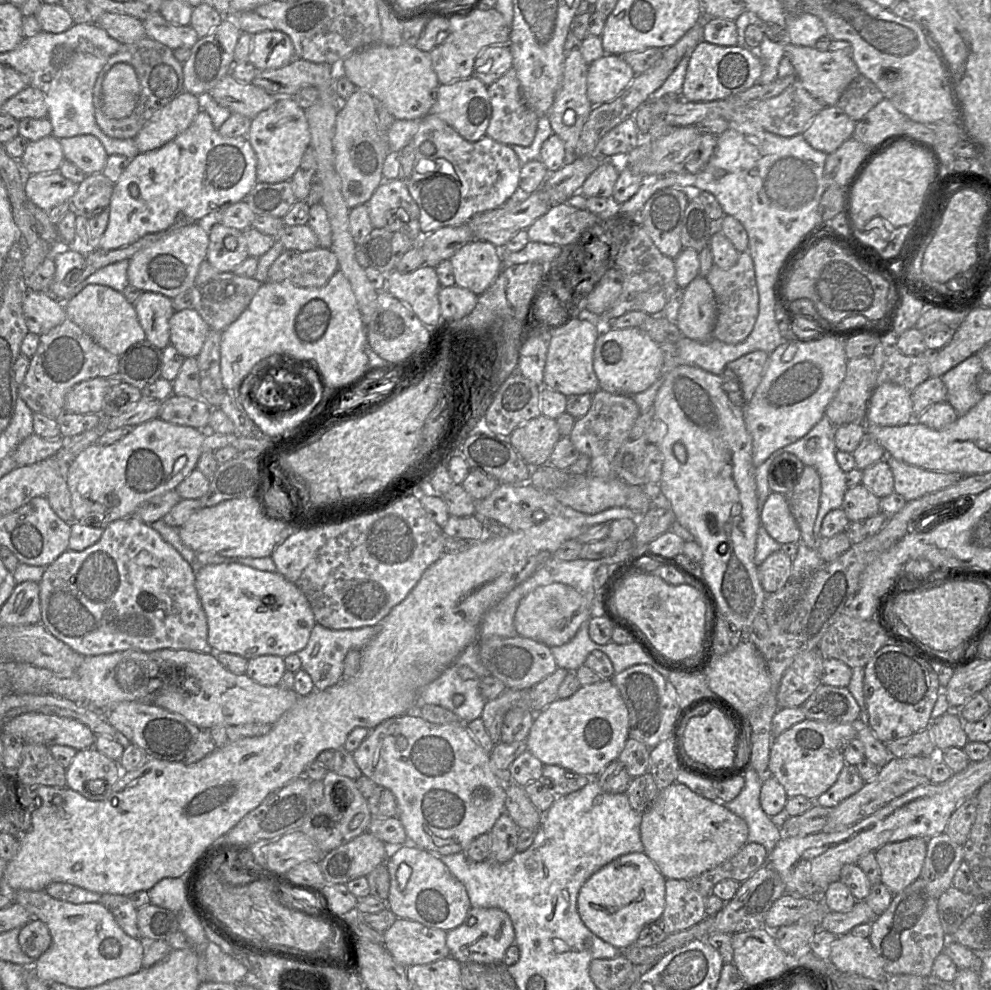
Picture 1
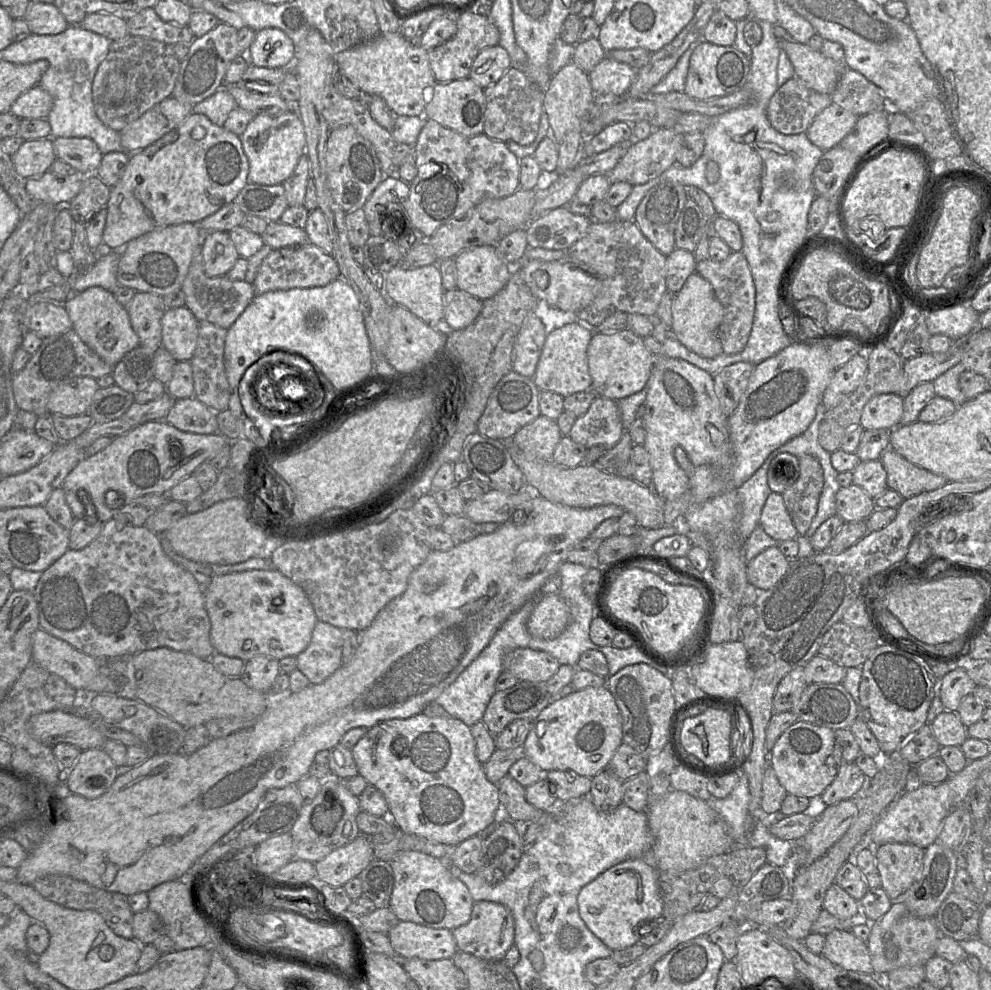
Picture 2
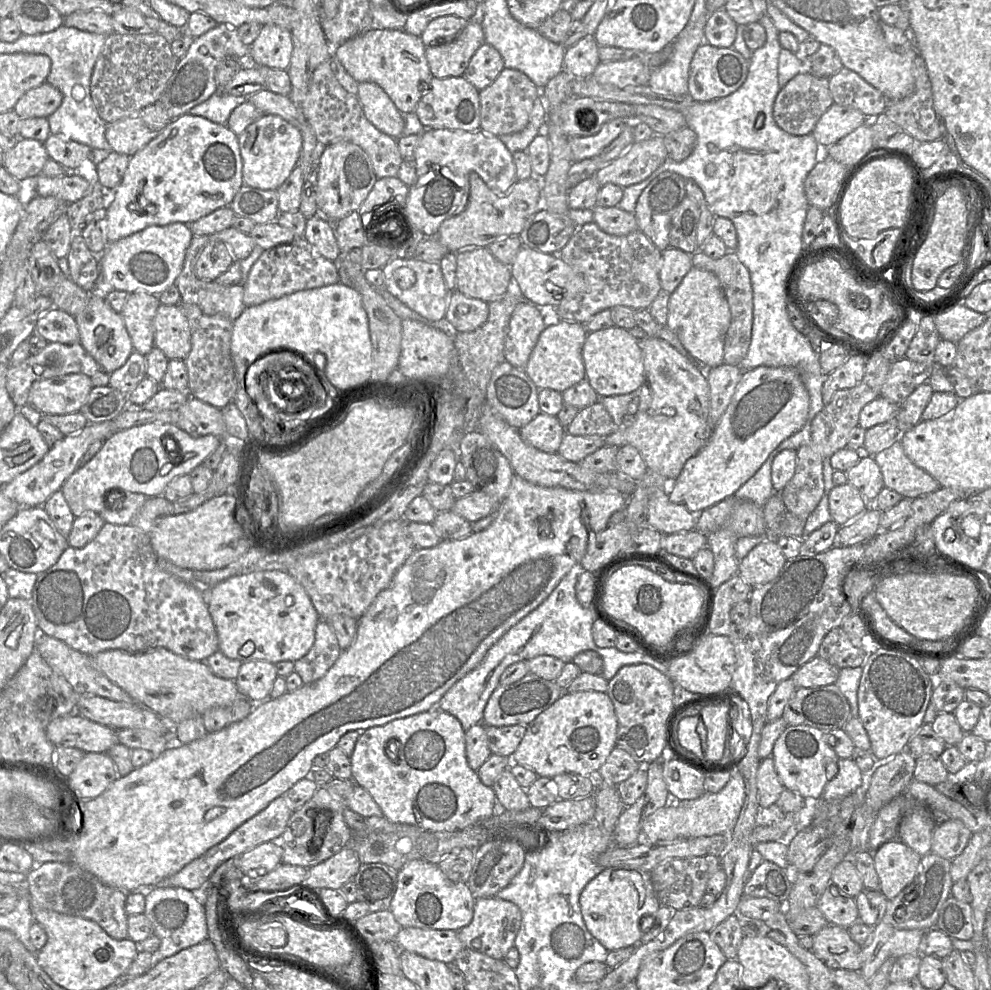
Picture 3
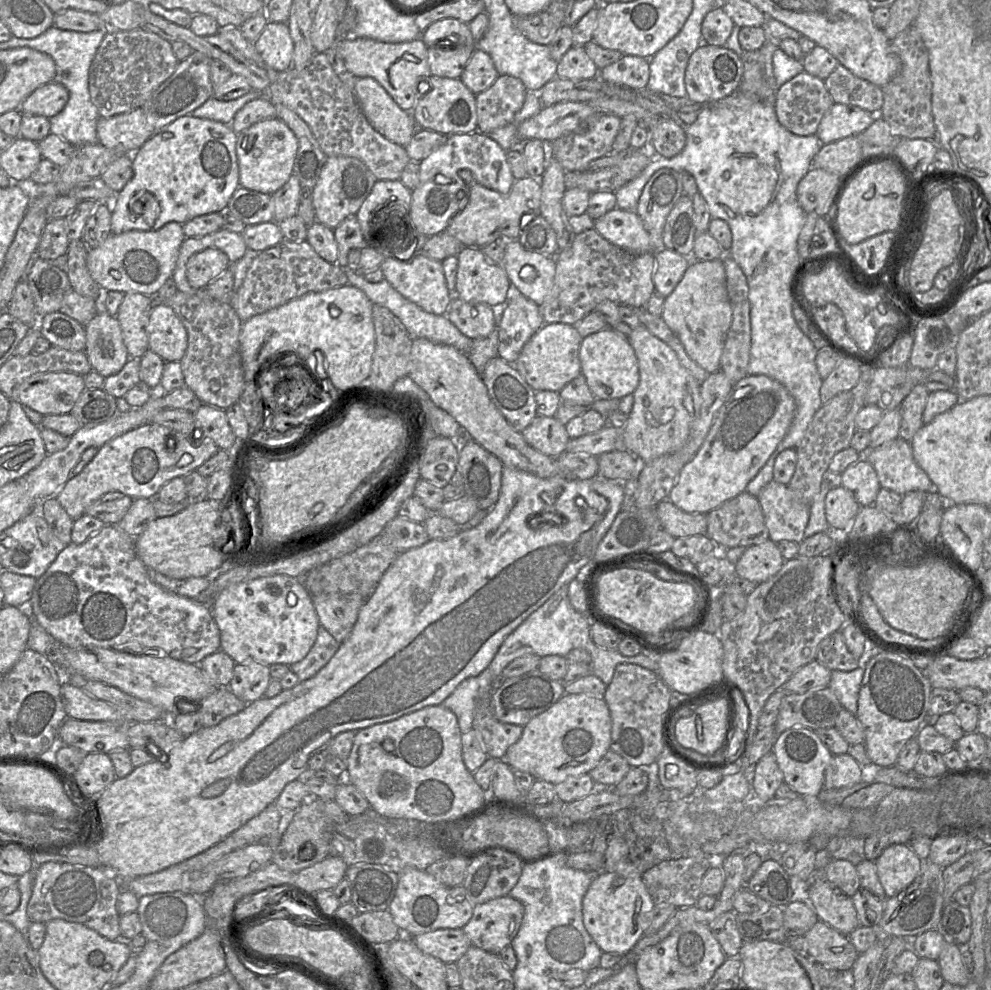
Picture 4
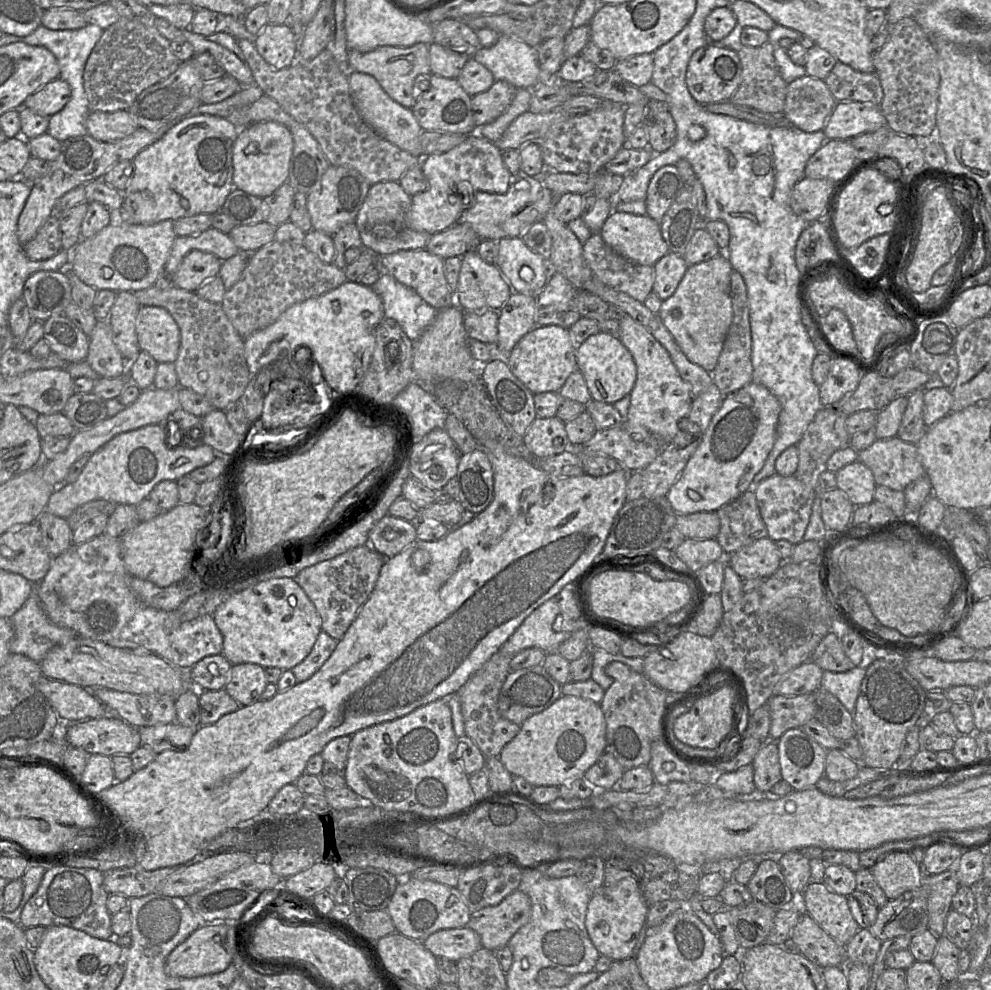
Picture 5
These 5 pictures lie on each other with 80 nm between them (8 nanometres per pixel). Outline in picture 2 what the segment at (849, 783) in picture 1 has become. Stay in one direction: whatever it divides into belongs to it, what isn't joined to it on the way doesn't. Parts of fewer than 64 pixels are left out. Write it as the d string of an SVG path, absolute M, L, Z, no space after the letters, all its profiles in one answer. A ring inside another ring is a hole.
M843 761L836 778L821 794L821 798L827 806L834 805L854 798L864 783L865 774L855 762Z

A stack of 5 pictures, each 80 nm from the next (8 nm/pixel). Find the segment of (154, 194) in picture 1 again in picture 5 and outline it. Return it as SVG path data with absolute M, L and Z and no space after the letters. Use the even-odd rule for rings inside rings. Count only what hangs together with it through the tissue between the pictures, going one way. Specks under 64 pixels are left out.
M187 115L177 121L158 141L140 151L133 159L134 175L123 192L121 208L112 211L113 221L153 225L164 220L174 221L197 214L214 215L221 212L226 198L234 189L233 145L238 134L239 129L228 119L215 115Z

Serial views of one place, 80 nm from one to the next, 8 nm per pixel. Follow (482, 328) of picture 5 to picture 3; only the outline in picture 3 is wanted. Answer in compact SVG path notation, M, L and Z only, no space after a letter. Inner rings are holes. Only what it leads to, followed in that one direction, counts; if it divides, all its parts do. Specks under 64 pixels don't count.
M455 290L449 294L444 326L452 333L471 332L481 327L488 316L488 303Z

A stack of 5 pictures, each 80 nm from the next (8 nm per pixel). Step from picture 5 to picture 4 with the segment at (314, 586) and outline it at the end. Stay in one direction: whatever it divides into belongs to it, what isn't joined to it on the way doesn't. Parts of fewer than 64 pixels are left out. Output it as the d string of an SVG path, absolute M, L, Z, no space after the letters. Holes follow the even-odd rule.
M321 593L312 596L320 625L340 644L352 631L359 610L367 599L360 594L342 593Z

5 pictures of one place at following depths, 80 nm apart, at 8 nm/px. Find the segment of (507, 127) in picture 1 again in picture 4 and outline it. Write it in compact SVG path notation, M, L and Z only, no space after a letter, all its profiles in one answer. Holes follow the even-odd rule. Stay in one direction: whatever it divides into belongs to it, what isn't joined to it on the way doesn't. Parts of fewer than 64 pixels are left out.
M499 75L488 89L476 95L478 130L489 134L510 124L522 108L526 93L519 78Z

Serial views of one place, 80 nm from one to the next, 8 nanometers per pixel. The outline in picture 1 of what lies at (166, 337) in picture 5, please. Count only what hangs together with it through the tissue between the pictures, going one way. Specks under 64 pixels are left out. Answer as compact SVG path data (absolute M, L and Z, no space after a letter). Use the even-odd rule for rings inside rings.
M193 309L175 311L169 320L170 344L185 358L197 357L210 326Z

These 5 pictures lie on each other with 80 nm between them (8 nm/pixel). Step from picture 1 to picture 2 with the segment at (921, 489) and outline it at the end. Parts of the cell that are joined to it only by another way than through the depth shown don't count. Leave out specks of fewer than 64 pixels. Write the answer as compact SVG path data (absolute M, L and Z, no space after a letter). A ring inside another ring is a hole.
M887 448L879 459L887 473L888 488L898 492L904 499L938 489L948 482L946 478L909 462L892 448Z

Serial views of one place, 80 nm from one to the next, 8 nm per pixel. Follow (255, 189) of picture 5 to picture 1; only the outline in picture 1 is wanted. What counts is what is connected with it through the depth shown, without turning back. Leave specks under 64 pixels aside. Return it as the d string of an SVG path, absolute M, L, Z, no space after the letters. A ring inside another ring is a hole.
M277 97L273 105L252 119L246 137L257 157L257 181L265 183L289 181L300 166L311 141L305 109L301 108L292 97Z

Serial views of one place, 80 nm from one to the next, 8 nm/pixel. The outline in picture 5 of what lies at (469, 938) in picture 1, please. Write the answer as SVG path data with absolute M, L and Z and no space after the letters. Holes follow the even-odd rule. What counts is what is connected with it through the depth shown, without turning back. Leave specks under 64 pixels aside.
M516 890L498 905L473 912L468 927L479 935L483 948L496 951L507 946L519 928L529 921L531 910L529 896Z

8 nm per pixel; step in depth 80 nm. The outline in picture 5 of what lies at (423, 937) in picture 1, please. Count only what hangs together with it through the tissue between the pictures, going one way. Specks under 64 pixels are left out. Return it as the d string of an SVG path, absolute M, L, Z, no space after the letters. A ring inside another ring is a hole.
M468 926L439 930L427 937L423 945L435 957L453 962L458 962L482 948L479 935Z

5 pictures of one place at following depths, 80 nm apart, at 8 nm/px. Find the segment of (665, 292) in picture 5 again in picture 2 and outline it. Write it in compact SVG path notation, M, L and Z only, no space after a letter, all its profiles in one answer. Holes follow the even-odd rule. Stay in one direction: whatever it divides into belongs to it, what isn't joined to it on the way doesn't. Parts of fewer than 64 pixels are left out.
M675 248L666 257L665 278L667 290L678 293L687 278L696 271L696 264L694 253Z

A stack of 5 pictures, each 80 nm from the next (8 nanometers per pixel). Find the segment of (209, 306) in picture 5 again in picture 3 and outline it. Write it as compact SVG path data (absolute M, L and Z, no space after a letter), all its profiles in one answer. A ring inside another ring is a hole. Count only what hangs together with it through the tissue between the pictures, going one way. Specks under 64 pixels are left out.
M180 302L178 305L188 320L191 334L191 350L184 360L190 396L223 409L233 402L237 392L235 367L230 350L233 321L222 315L206 315L194 304Z

